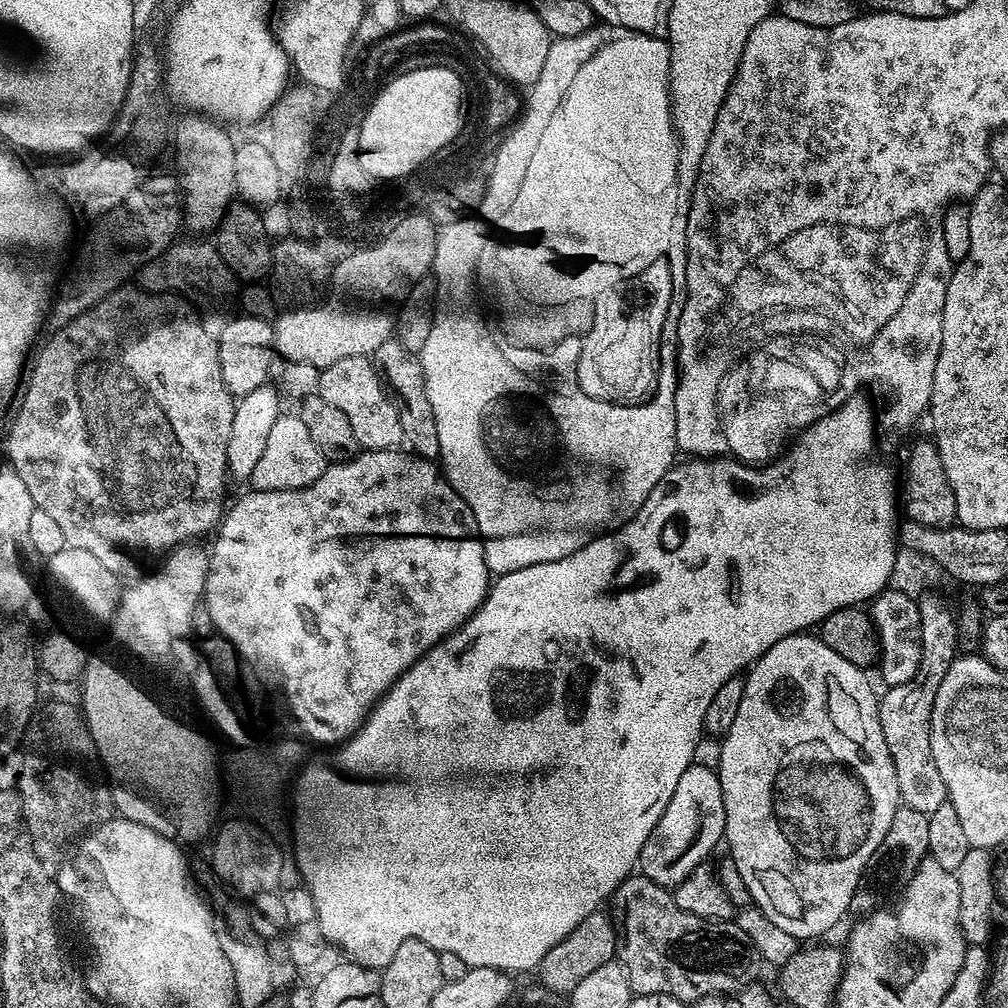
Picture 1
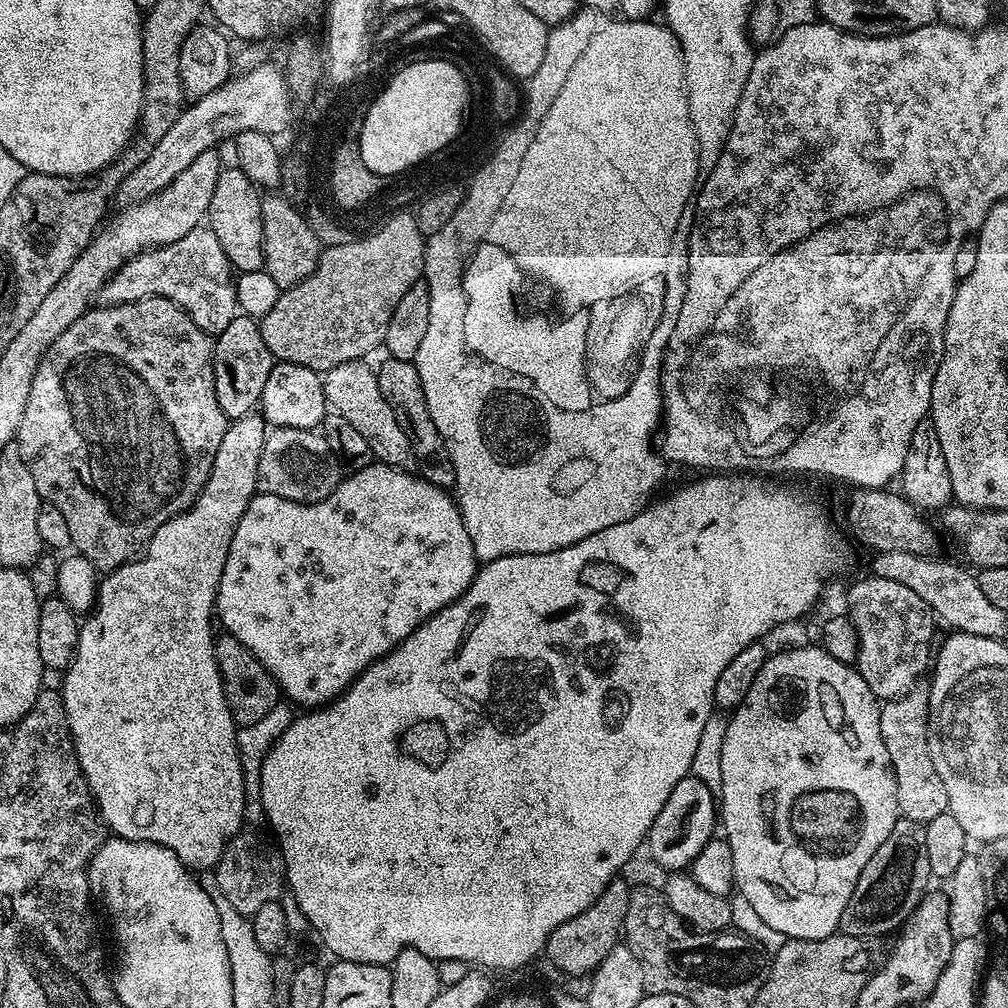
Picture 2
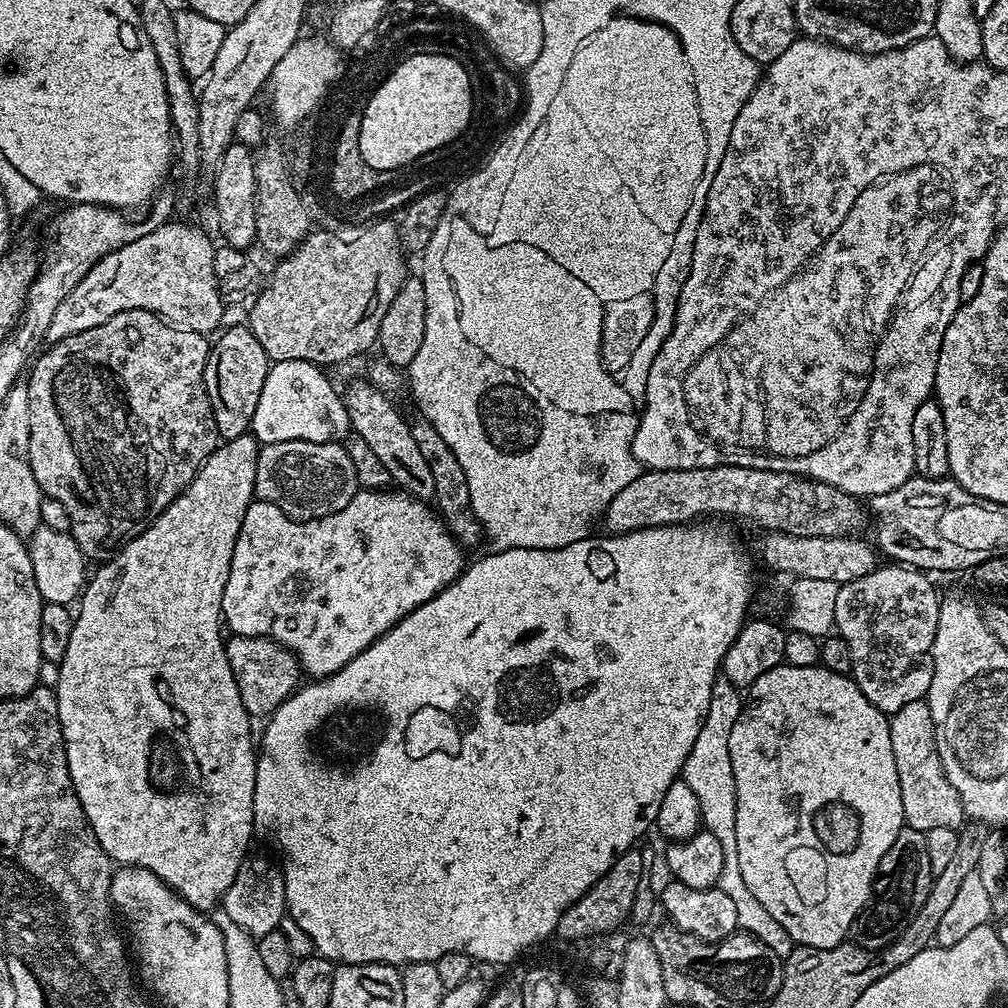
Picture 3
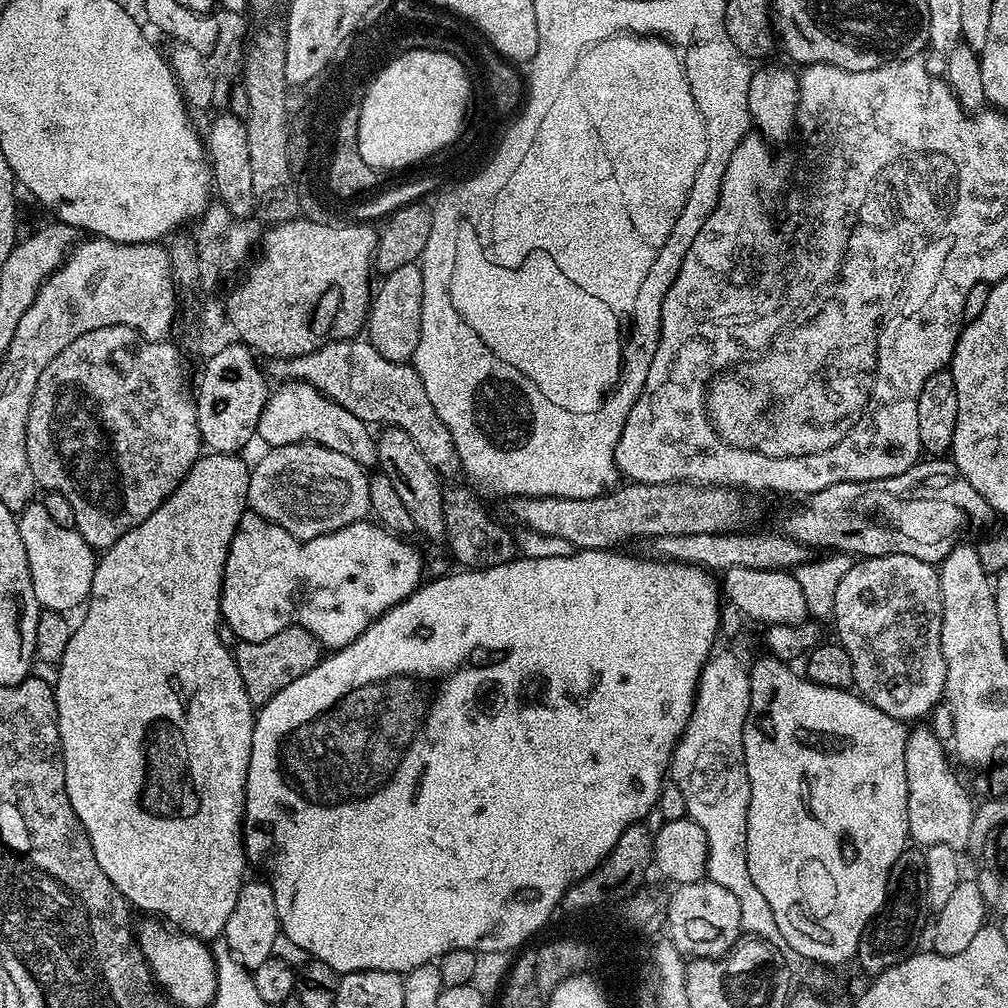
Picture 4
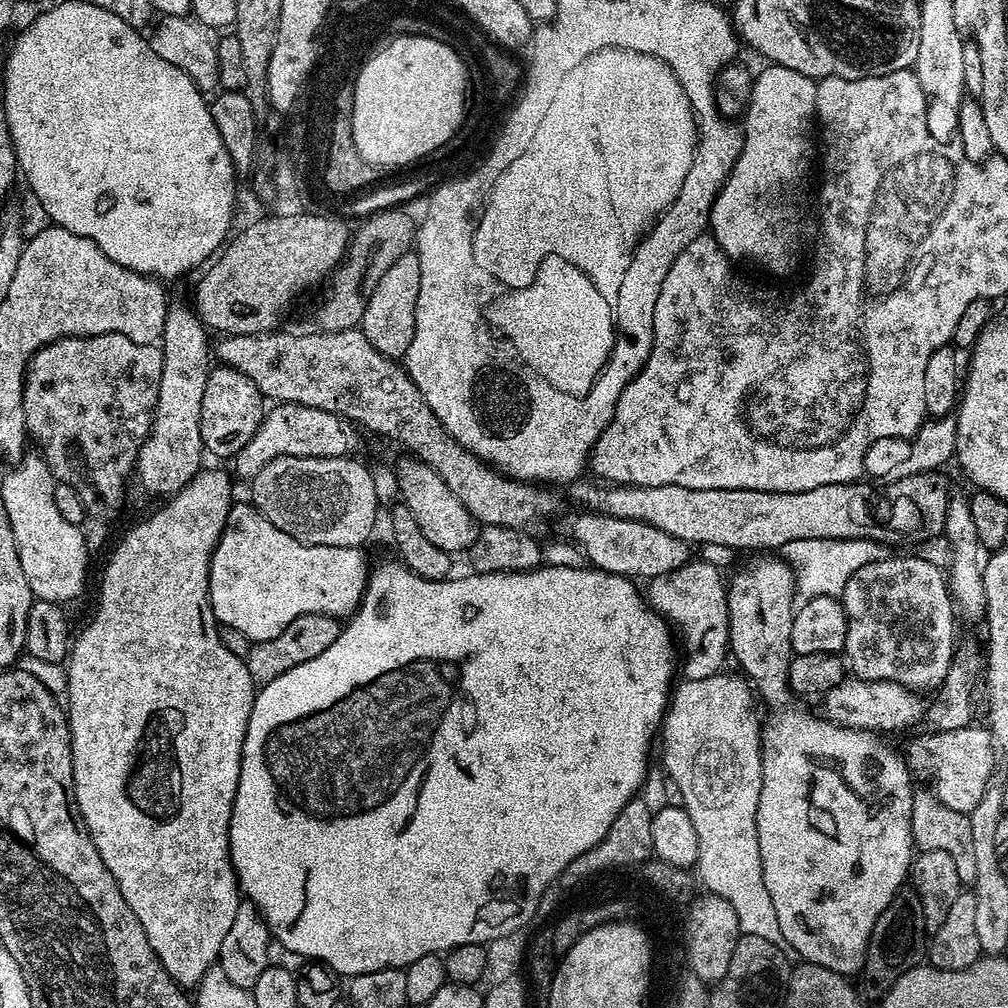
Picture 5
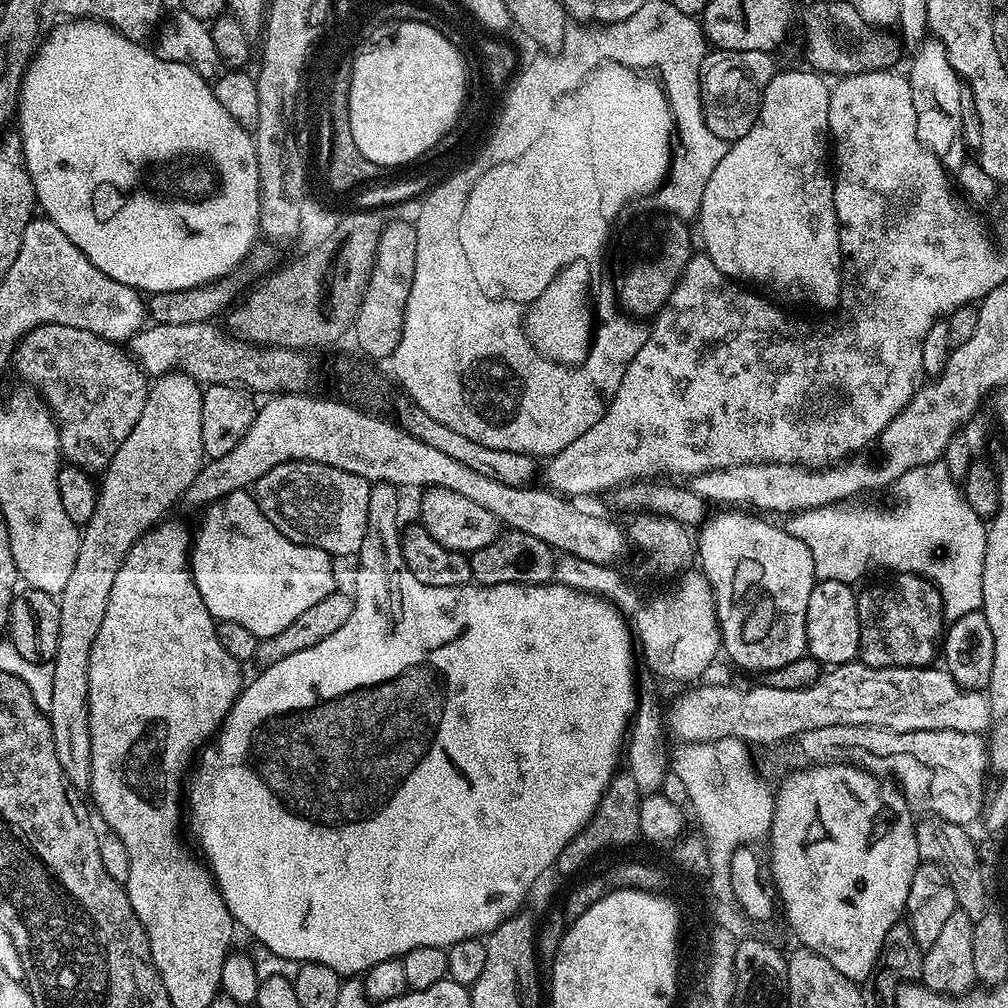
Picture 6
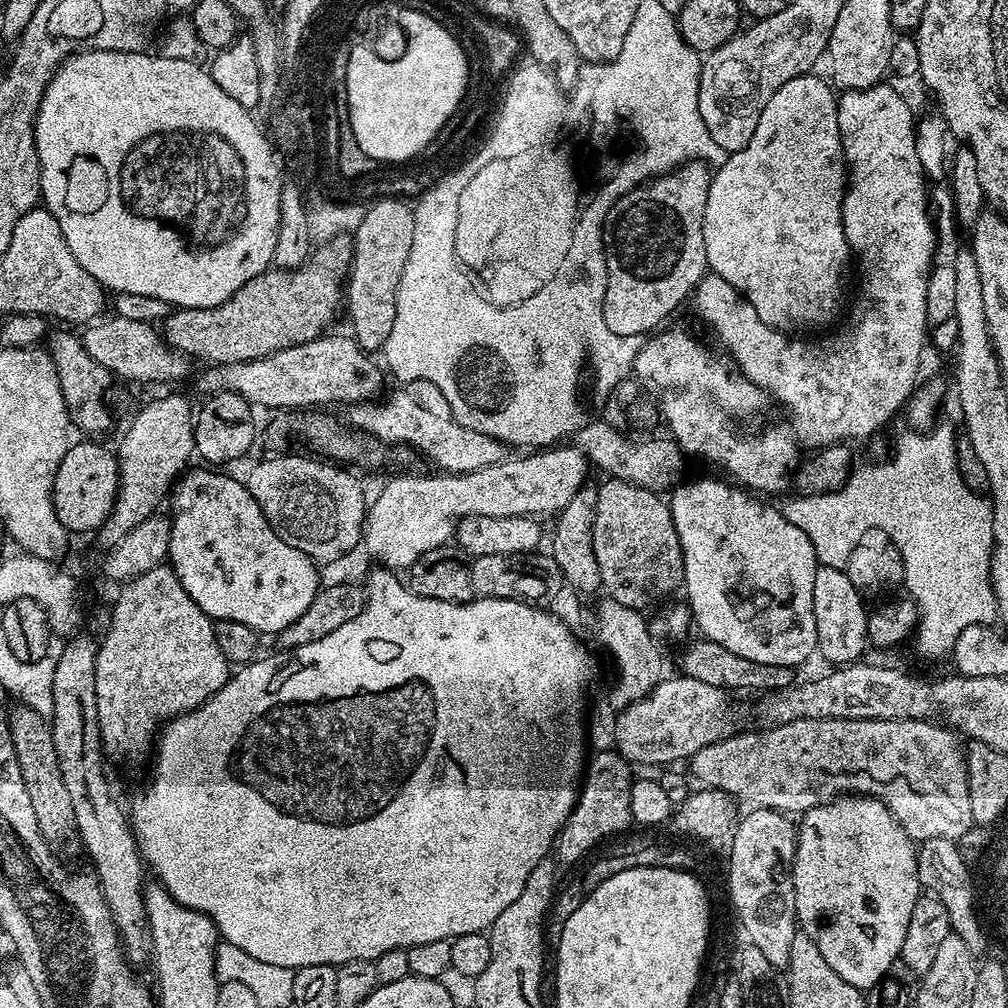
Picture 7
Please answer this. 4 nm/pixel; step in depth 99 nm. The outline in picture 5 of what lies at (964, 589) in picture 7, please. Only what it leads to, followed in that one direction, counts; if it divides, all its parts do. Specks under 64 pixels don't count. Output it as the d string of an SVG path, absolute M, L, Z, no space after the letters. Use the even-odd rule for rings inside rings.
M798 538L798 542L786 542L782 549L783 559L796 573L796 586L804 598L814 596L843 597L846 582L862 570L870 561L877 559L882 545L878 540L831 540L830 538Z

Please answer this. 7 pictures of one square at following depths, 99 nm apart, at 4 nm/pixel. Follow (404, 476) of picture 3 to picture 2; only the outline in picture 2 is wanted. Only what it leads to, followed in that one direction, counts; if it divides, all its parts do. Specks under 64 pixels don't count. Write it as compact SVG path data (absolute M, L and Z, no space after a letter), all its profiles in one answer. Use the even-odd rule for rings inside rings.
M367 359L351 360L323 373L324 398L335 415L346 418L346 422L351 422L362 433L362 438L370 442L372 455L379 463L405 470L415 469L418 461L410 446L410 438L406 438L406 430L398 426L394 410L390 410L386 398L382 398L382 390L378 390L376 368L368 363Z

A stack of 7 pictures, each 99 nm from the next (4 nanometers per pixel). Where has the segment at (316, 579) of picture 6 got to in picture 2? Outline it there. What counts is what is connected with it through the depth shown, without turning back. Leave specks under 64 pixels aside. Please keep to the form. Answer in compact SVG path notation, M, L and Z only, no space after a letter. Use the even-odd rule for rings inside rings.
M379 462L355 469L348 475L341 479L337 488L325 500L313 504L294 502L265 492L253 496L252 501L246 506L246 514L242 514L234 530L234 538L230 538L230 554L226 554L226 566L222 570L216 595L215 615L219 623L220 620L224 623L223 631L238 638L238 642L242 642L242 646L246 646L246 650L250 650L254 658L258 658L258 662L266 666L266 670L275 678L281 693L293 705L301 704L301 709L304 710L331 704L337 696L341 696L349 688L357 676L361 676L387 652L394 651L418 625L425 624L435 612L441 612L443 608L453 604L468 589L478 571L474 542L470 542L466 522L460 513L460 505L445 489L434 486L415 471Z

